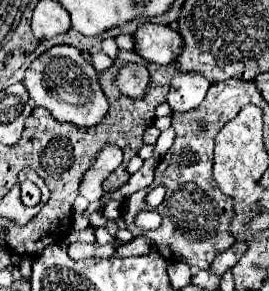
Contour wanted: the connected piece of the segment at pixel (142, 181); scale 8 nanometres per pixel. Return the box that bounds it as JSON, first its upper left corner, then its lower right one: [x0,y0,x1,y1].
[98,158,157,213]

